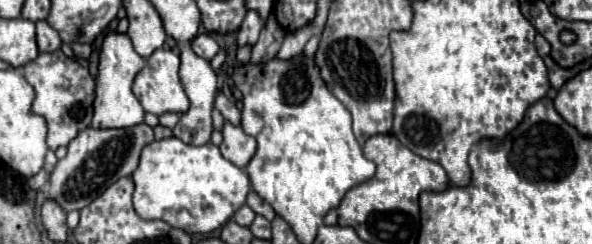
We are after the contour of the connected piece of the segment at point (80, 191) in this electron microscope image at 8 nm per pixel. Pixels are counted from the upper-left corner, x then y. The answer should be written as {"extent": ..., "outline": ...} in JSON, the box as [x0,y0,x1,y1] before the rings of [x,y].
{"extent":[48,123,154,211],"outline":[[[140,123],[128,129],[82,129],[70,143],[64,159],[56,163],[50,175],[48,197],[58,201],[66,211],[82,209],[90,205],[108,185],[116,183],[120,177],[128,177],[134,173],[138,165],[138,157],[144,145],[154,141],[154,131],[150,125]]]}

